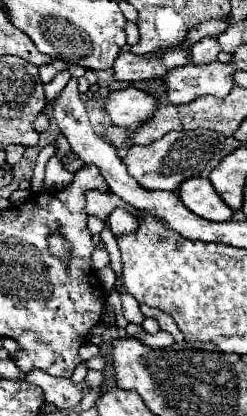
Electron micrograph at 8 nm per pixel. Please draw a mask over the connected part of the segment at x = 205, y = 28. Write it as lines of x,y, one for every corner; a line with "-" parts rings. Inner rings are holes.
229,17
227,19
221,19
219,23
201,23
199,27
195,27
195,31
191,31
191,39
187,39
187,43
183,43
181,47
191,47
193,43
197,43
199,39
207,37
207,35
219,35
221,31
225,31
225,27
229,25

